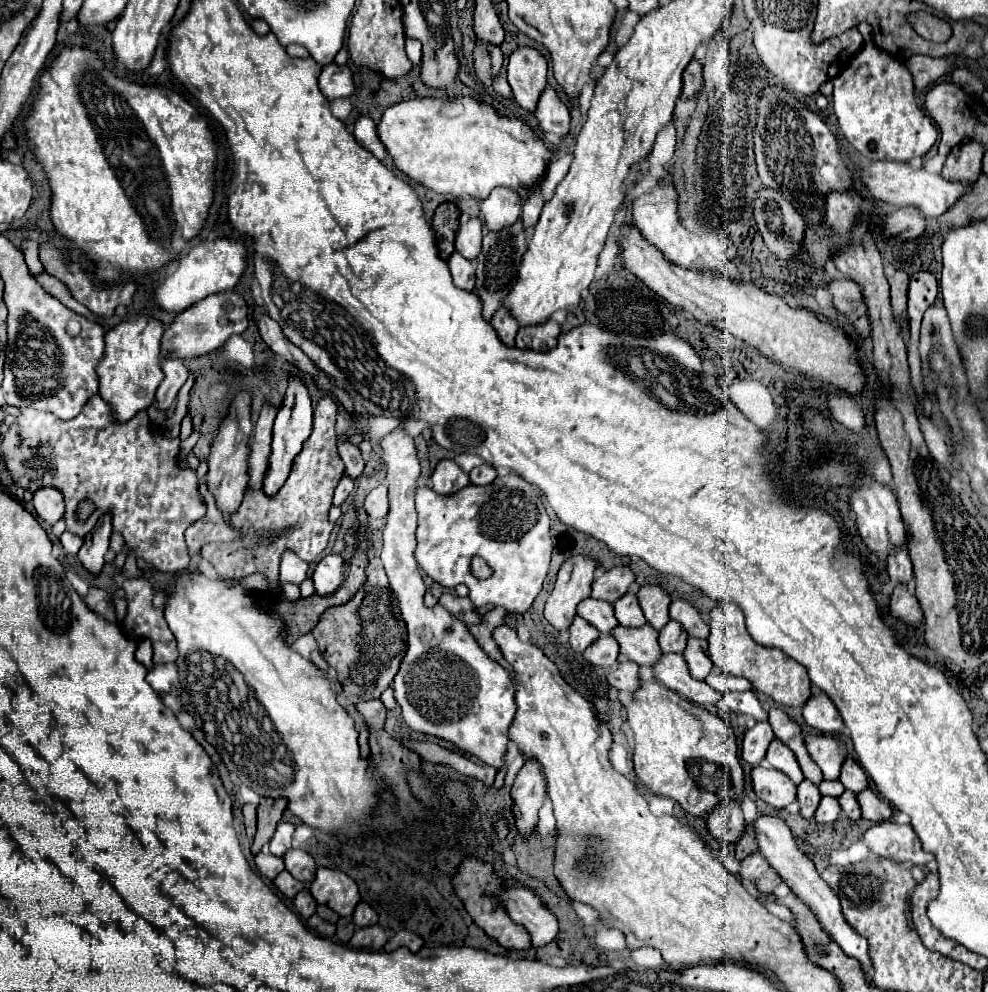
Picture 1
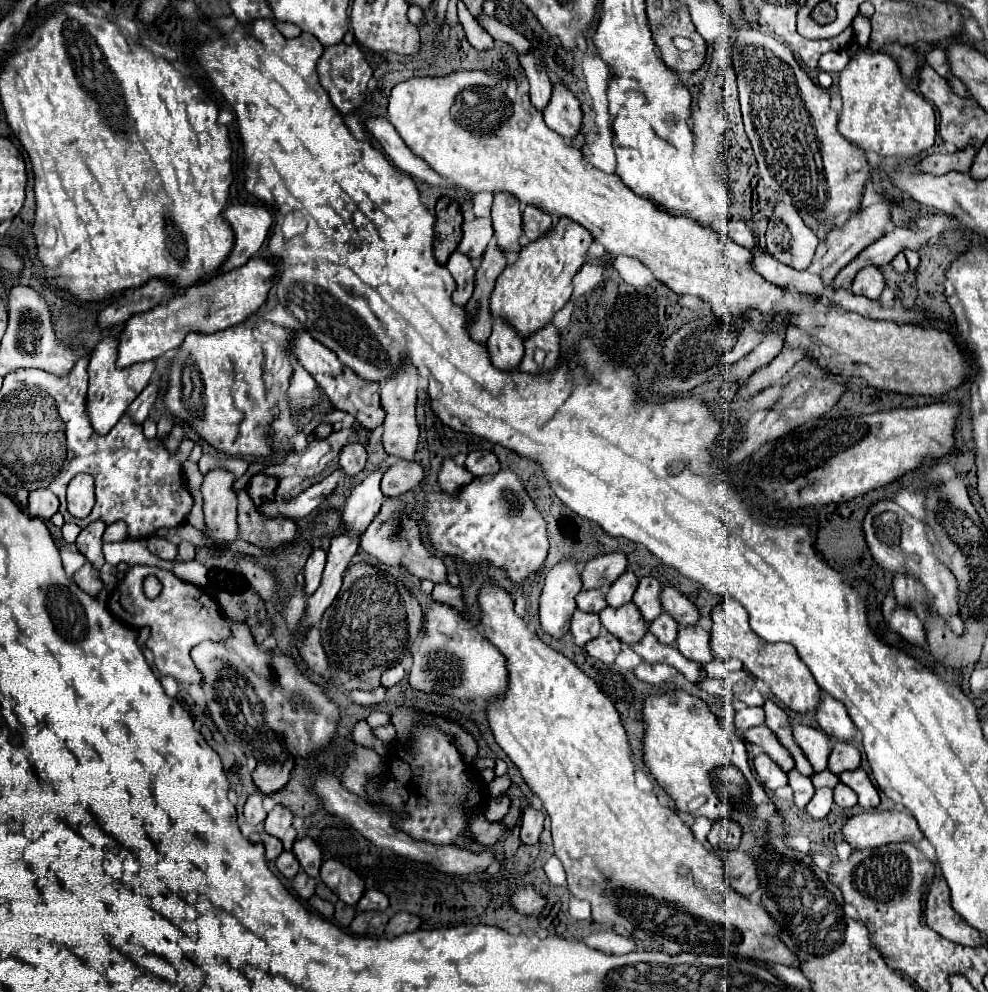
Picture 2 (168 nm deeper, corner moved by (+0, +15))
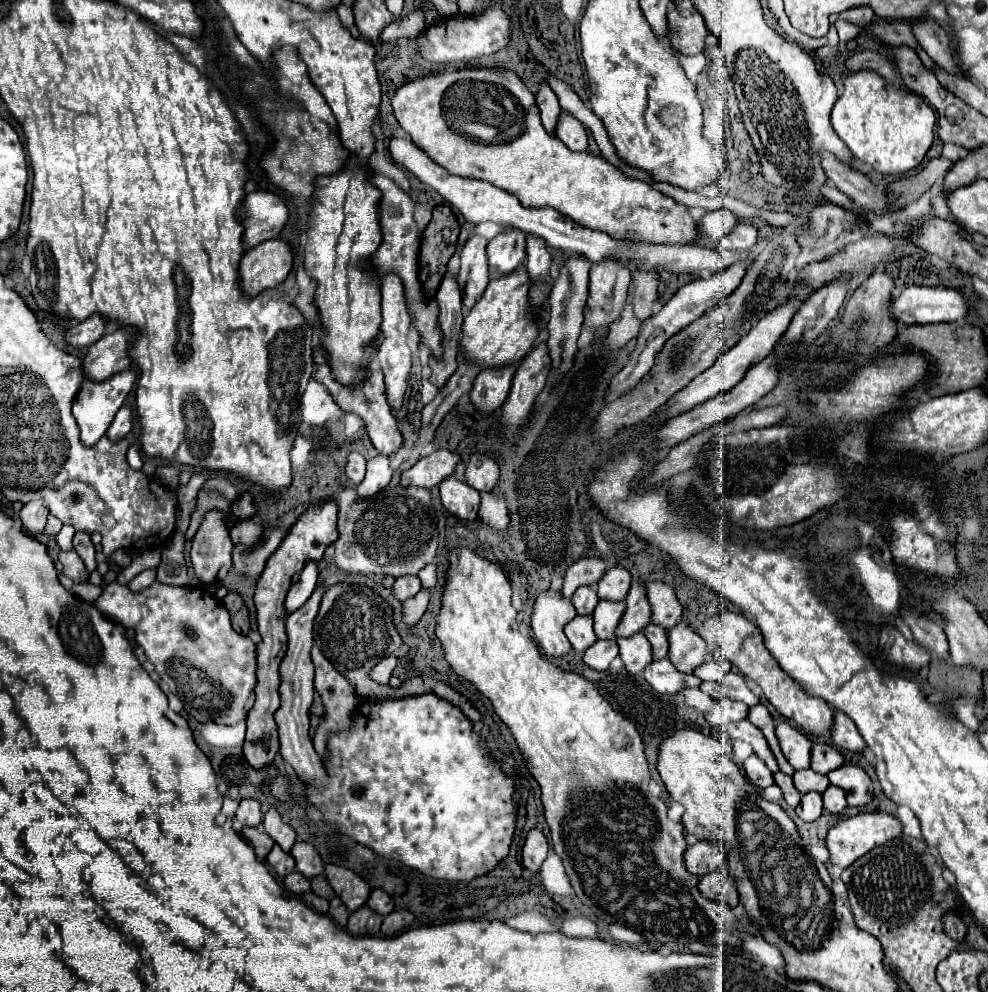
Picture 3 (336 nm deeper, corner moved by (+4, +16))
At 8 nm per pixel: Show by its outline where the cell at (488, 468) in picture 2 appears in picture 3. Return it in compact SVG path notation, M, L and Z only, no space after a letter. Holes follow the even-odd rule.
M470 454L466 464L466 482L476 490L494 490L498 482L498 464L484 454Z

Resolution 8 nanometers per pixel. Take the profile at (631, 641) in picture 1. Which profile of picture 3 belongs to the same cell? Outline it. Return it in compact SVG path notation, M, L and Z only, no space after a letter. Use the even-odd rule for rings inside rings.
M600 600L594 616L594 632L598 638L616 638L616 626L620 624L626 612L626 602L608 602Z

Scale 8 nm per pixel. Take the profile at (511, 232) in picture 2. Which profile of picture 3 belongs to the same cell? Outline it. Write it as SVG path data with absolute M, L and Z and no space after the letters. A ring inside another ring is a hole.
M506 228L488 242L488 262L496 266L498 274L512 272L526 260L526 236L516 228Z

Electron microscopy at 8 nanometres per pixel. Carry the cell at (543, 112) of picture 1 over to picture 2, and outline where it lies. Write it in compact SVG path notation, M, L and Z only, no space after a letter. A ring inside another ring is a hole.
M556 85L552 91L552 101L544 109L544 121L564 139L574 139L580 133L582 109L578 99L564 85Z

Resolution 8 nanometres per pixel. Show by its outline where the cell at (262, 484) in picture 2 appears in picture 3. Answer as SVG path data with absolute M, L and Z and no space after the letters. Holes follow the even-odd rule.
M250 492L242 494L242 498L238 500L238 504L236 504L236 502L232 504L232 510L234 510L234 516L236 516L236 518L246 518L246 516L252 516L252 514L256 512L252 494L250 494Z

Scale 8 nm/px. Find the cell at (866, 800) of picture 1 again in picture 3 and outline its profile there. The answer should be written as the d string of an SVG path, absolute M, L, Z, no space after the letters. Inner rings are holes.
M844 764L842 768L828 772L828 778L832 786L838 786L846 792L848 806L864 806L874 798L870 776L854 764Z

